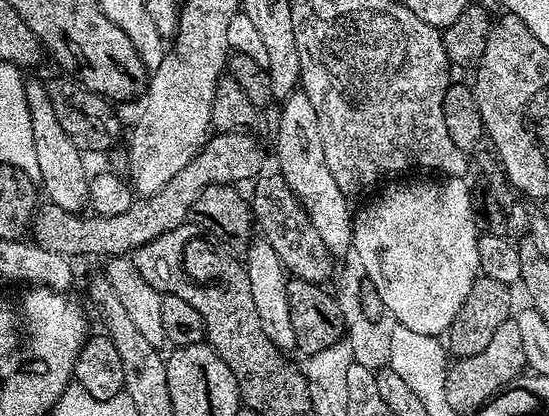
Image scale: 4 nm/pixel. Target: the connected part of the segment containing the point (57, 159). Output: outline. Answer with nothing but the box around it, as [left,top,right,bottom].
[24,77,89,214]

